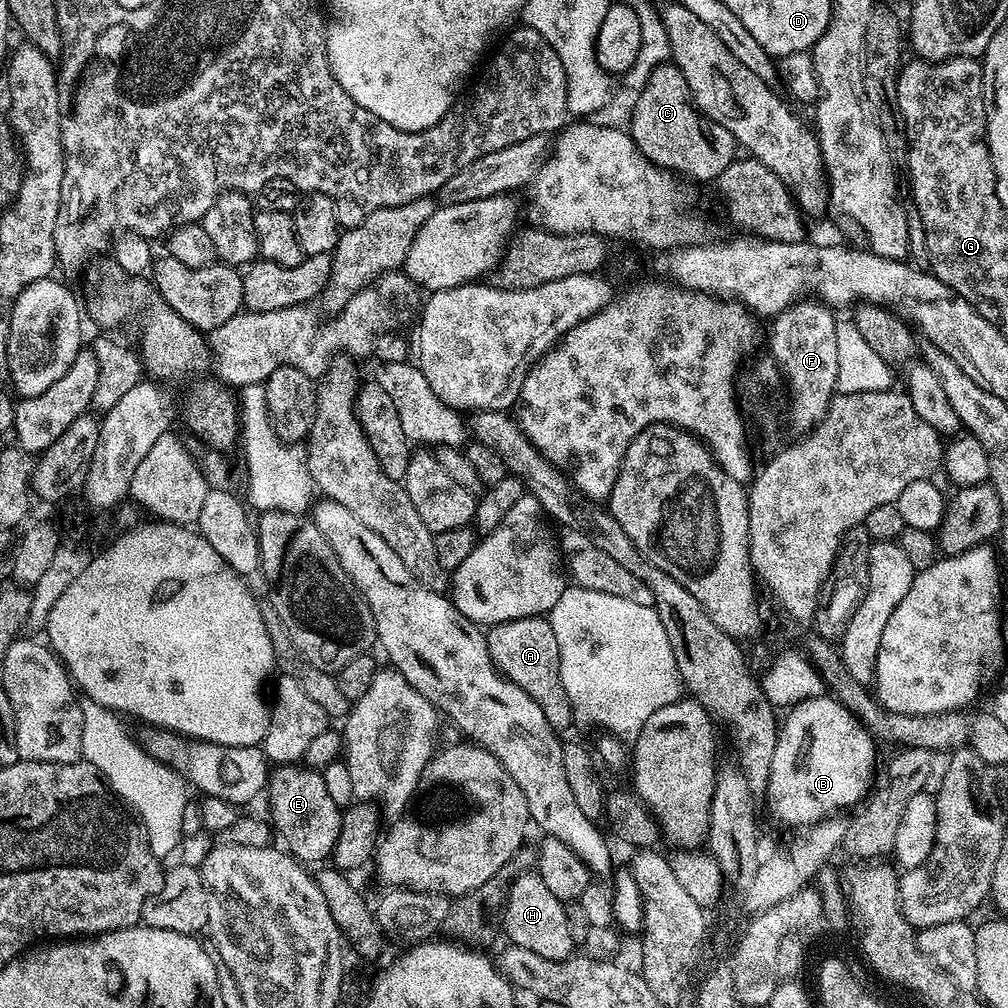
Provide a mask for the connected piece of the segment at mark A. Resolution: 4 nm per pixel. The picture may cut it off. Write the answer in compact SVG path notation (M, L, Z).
M527 616L521 620L507 620L491 625L487 629L486 639L488 653L496 671L504 679L514 682L526 694L530 694L530 698L534 698L538 706L542 706L542 714L546 714L550 726L557 730L570 727L572 720L574 721L574 713L566 694L566 686L562 686L558 638L554 638L551 619Z

